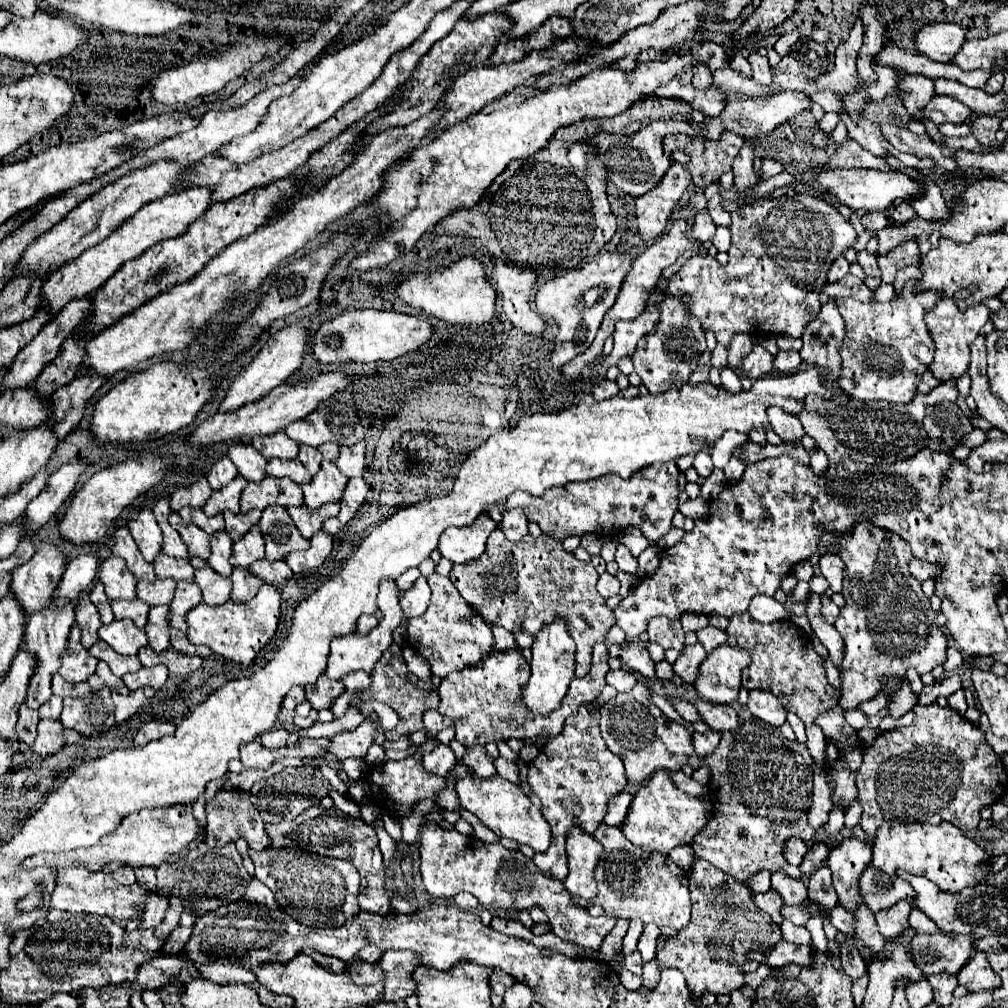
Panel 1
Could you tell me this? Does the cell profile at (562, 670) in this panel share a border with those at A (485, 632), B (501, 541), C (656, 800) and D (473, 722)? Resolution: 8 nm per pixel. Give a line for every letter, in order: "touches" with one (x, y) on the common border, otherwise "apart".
A: apart
B: touches (570, 636)
C: apart
D: touches (538, 713)

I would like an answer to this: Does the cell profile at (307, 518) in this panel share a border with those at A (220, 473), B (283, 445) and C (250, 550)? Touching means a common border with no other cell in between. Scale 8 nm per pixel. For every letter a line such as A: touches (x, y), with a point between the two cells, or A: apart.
A: apart
B: apart
C: apart

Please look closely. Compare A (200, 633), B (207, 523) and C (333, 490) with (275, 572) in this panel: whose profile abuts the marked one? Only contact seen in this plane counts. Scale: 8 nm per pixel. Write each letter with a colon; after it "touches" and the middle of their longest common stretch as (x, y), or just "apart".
A: touches (270, 584)
B: apart
C: apart

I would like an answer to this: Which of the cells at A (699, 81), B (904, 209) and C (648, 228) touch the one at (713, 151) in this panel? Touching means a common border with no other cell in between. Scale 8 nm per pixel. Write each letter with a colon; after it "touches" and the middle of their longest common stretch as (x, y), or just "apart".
A: apart
B: apart
C: touches (685, 167)

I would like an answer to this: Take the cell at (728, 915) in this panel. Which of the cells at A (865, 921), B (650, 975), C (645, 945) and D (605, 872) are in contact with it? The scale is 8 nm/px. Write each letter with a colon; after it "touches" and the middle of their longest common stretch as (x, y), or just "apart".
A: apart
B: touches (657, 963)
C: touches (656, 945)
D: touches (690, 902)

